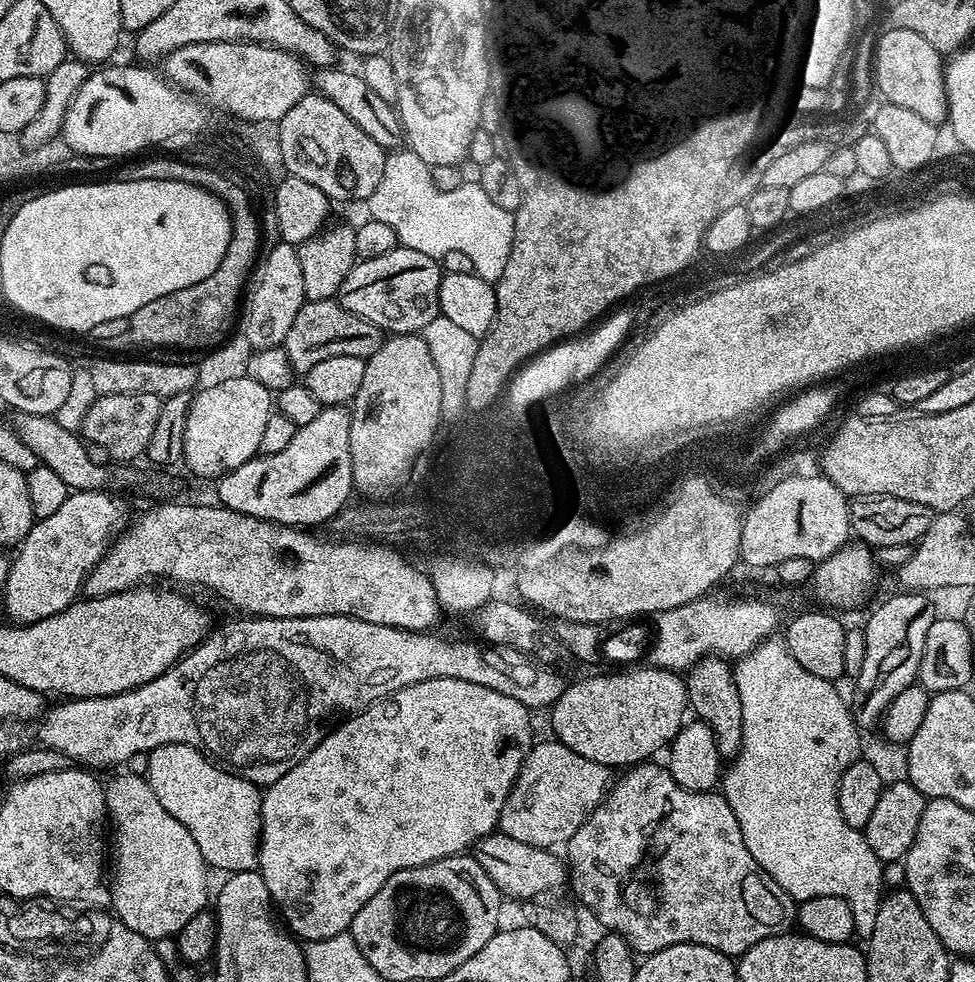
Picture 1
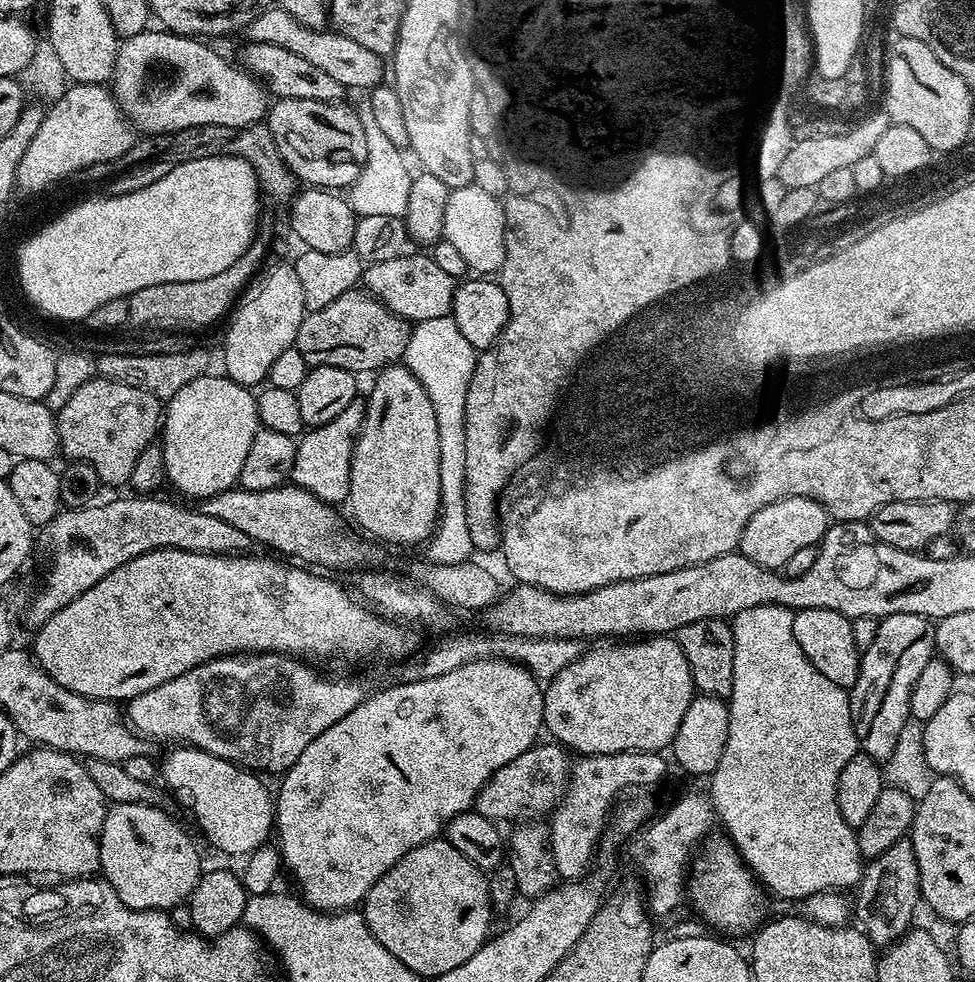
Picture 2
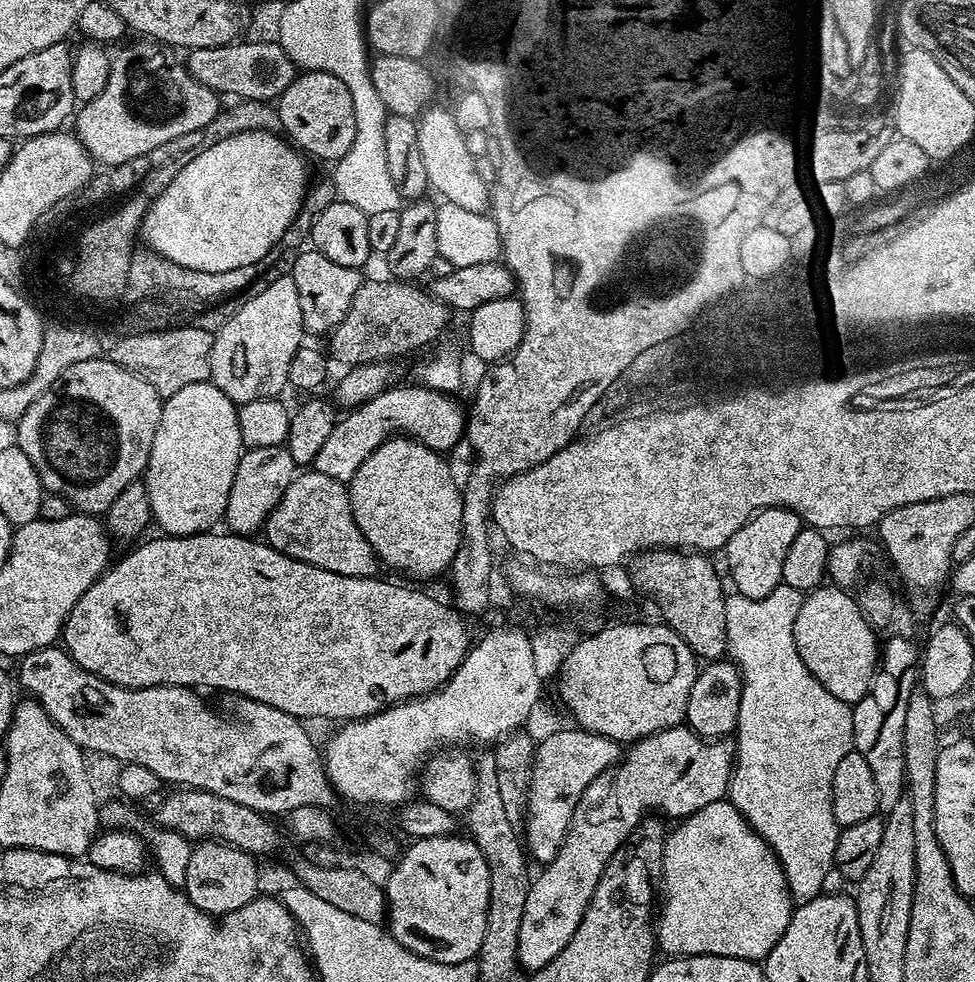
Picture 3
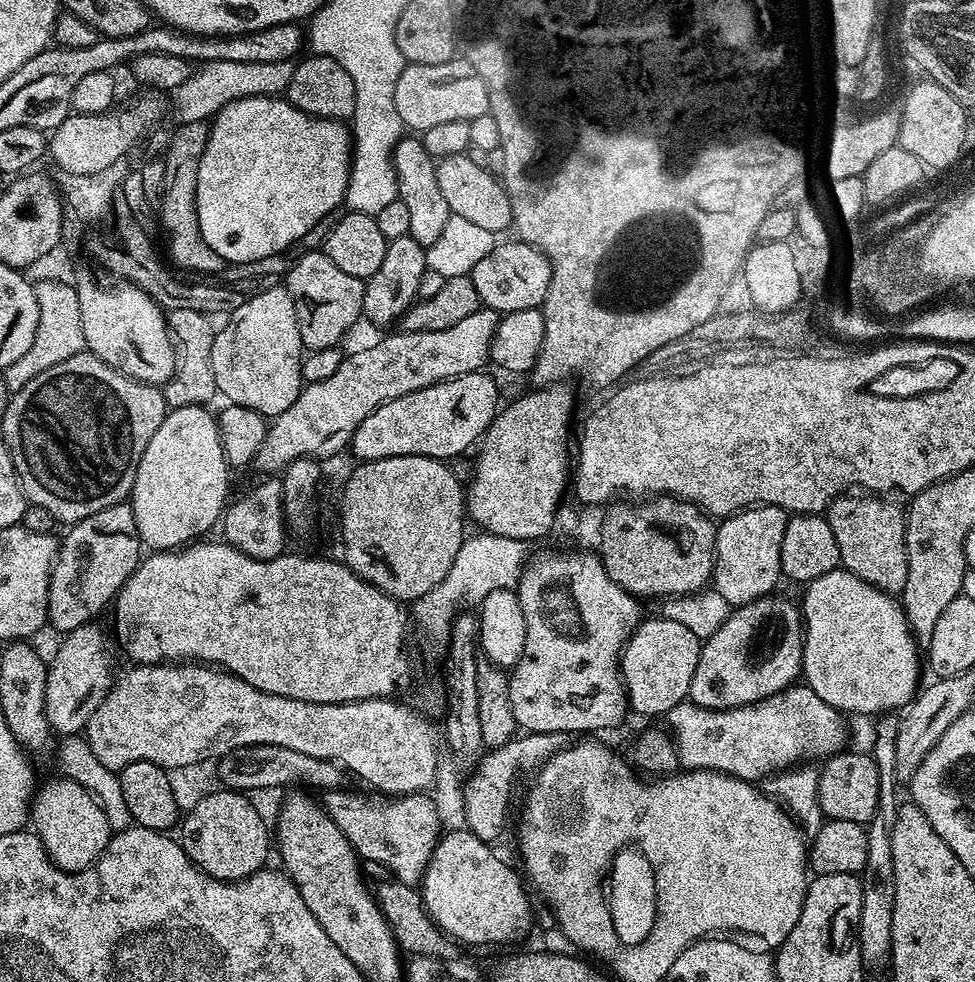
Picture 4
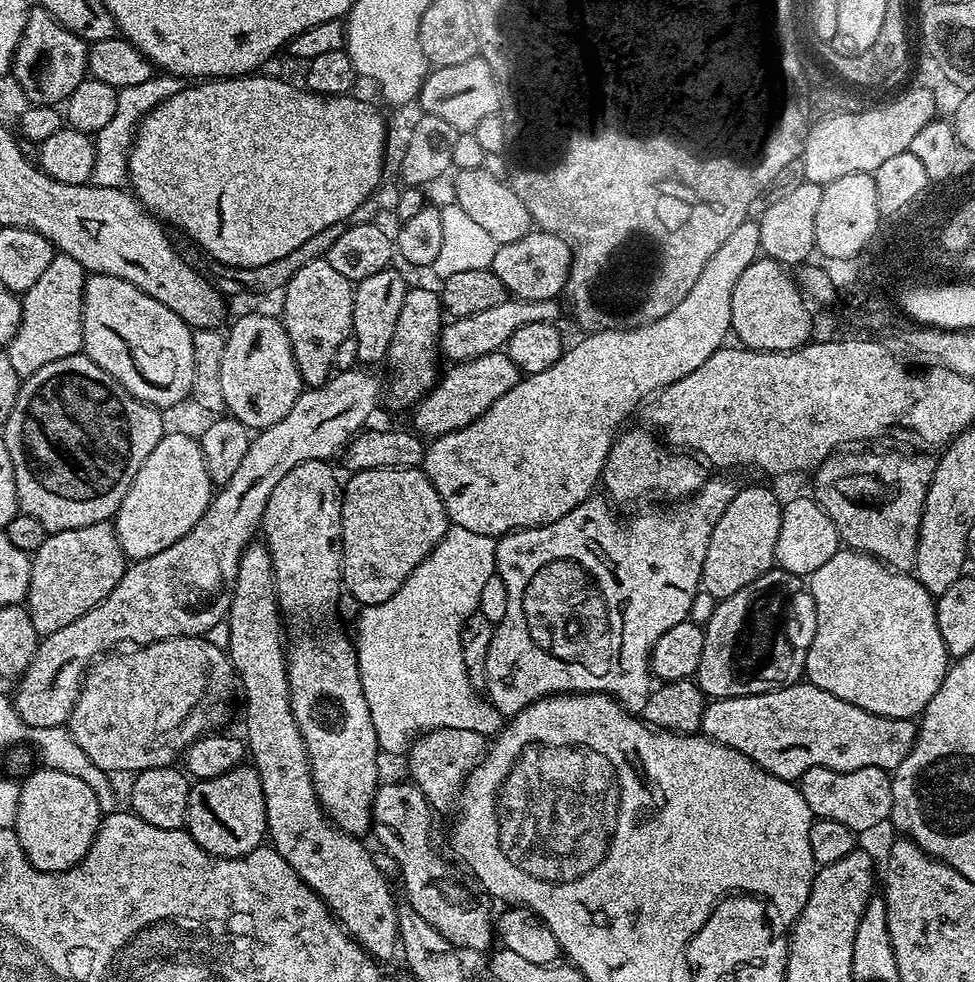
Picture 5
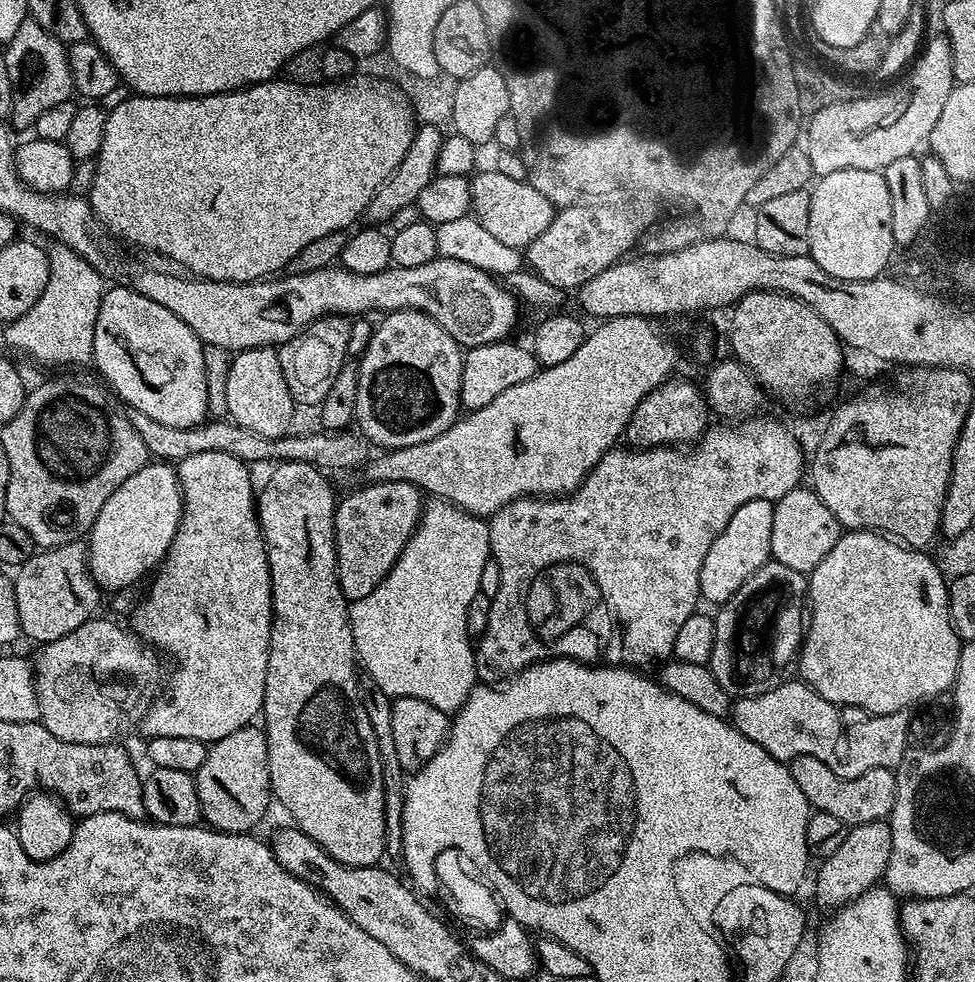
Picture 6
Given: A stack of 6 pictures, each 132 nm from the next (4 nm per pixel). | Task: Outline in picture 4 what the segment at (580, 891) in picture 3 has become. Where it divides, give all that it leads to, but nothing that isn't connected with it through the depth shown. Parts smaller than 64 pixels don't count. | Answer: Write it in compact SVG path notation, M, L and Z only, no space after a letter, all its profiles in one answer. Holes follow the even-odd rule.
M806 686L786 688L778 695L767 696L756 704L721 712L703 708L686 699L668 711L667 720L681 769L725 772L727 776L736 776L749 782L763 781L801 762L820 762L835 756L837 752L845 751L847 744L844 743L848 740L848 728L844 725L842 713L822 702L822 698L818 698L818 694ZM823 720L828 723L824 744L820 741L820 723Z

